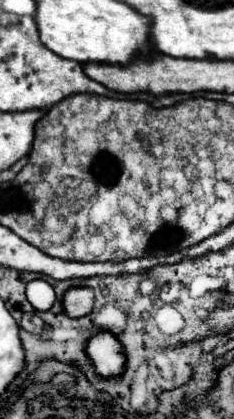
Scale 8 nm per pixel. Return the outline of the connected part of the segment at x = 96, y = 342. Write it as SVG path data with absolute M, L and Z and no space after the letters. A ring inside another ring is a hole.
M101 332L93 336L87 344L87 354L95 362L95 368L101 376L117 376L117 372L123 372L123 348L113 334Z

